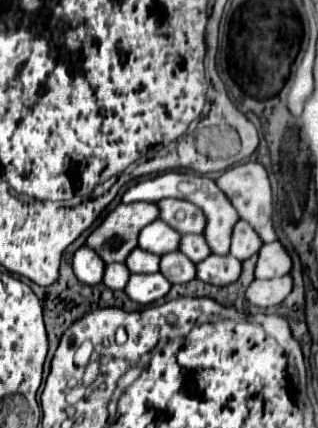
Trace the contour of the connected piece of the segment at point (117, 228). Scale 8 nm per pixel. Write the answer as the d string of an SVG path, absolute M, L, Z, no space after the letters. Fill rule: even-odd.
M132 202L118 204L86 238L86 246L106 262L124 262L124 256L136 248L136 232L156 220L156 204Z

